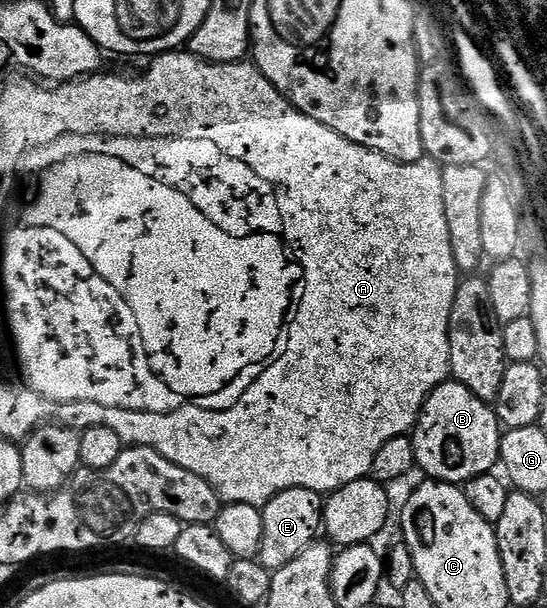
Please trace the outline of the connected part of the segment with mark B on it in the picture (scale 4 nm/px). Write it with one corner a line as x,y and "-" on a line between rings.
448,379
436,387
418,412
418,424
412,430
414,460
427,478
449,481
461,486
476,475
491,472
500,461
502,434
497,413
487,402
476,399
468,387

